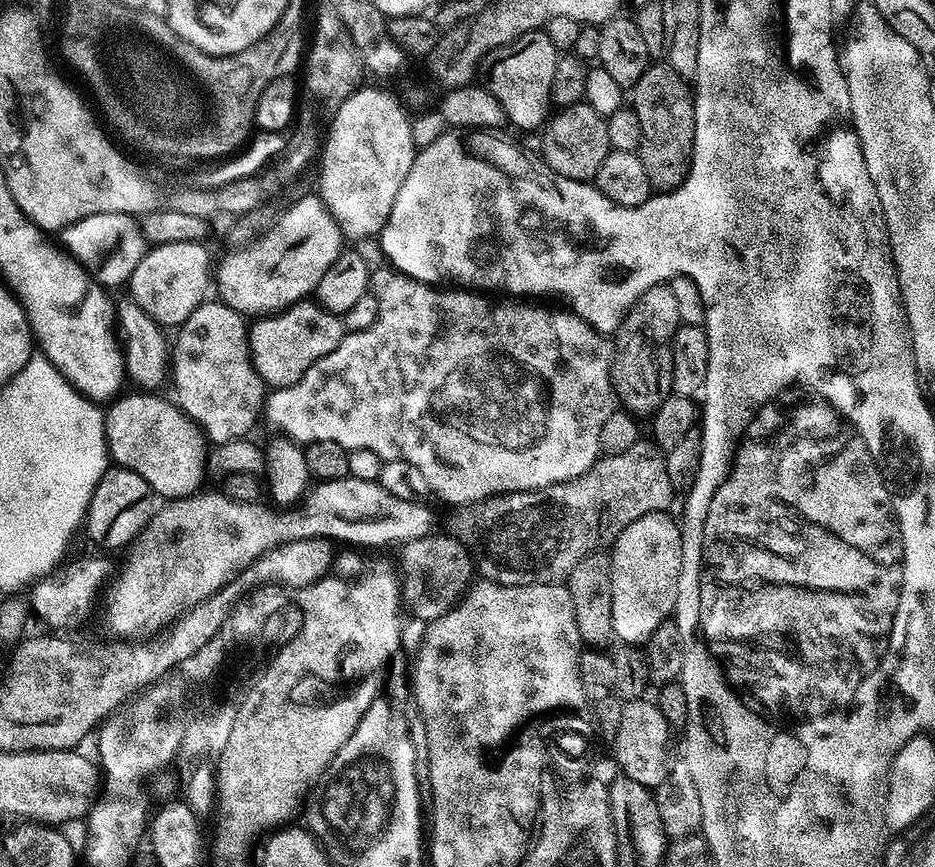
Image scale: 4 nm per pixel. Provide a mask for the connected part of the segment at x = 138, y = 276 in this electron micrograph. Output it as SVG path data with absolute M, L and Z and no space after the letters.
M194 240L149 247L138 266L134 266L134 274L126 285L127 291L132 291L131 302L165 329L172 330L184 324L186 318L190 318L190 314L194 314L197 306L205 303L209 295L208 276L210 280L214 261L208 257L206 245L207 243Z

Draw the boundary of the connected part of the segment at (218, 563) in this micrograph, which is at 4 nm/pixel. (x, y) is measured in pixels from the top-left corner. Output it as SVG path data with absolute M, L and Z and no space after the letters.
M350 475L341 480L319 481L307 495L308 508L277 511L265 504L239 504L223 491L201 490L157 507L156 517L131 545L128 562L114 588L115 635L140 638L159 632L185 611L226 587L263 552L292 540L341 540L341 545L364 549L380 548L383 544L403 546L434 532L427 503L394 498L379 480L362 482L362 478Z

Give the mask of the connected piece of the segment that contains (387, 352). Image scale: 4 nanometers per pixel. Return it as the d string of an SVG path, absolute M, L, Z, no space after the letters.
M376 266L376 267L373 267L373 268L372 268L372 283L371 283L371 285L370 285L370 292L371 292L371 295L373 295L373 296L376 296L376 297L377 297L377 298L378 298L378 318L374 318L374 326L370 326L370 327L369 327L369 328L367 328L367 329L366 329L366 330L362 330L362 331L361 331L361 332L350 332L350 333L347 333L347 334L346 334L346 335L345 335L345 336L344 336L344 337L343 337L343 338L342 338L342 342L338 342L338 346L337 346L337 347L336 347L336 348L335 348L335 349L334 349L334 350L330 350L330 354L326 354L326 358L318 358L318 362L314 362L314 366L310 366L310 370L306 370L306 374L302 374L302 378L298 378L298 382L294 382L294 383L293 383L293 384L291 384L291 385L290 385L290 386L286 386L286 387L285 387L285 388L277 388L277 389L275 389L275 390L272 390L272 391L269 391L269 392L268 392L268 393L267 393L267 396L266 396L266 399L265 399L265 402L264 402L264 406L263 406L263 409L262 409L262 416L263 416L263 419L264 419L264 420L266 420L266 419L268 419L268 420L269 420L269 422L270 422L270 423L272 423L272 424L273 424L273 426L274 426L274 427L276 427L276 428L277 428L277 430L278 430L278 431L280 431L280 432L277 432L277 433L280 433L280 434L283 434L283 435L284 435L284 436L285 436L285 437L287 437L287 439L289 439L289 440L291 440L291 441L295 441L295 442L296 442L296 443L297 443L297 444L299 444L299 445L301 445L301 446L307 446L307 445L310 445L310 444L314 444L314 443L316 443L316 442L338 442L338 446L342 446L342 447L343 447L343 448L346 448L346 449L349 449L349 450L374 450L374 454L378 454L378 455L379 455L379 456L380 456L380 457L382 457L382 458L383 458L383 459L384 459L384 461L385 461L385 460L401 460L401 461L402 461L402 462L410 462L410 466L414 466L414 467L416 467L416 469L417 469L417 470L419 470L419 472L420 472L420 473L421 473L421 474L422 474L422 475L424 475L424 476L425 476L425 478L426 478L426 482L430 482L430 486L431 486L431 487L432 487L432 491L433 491L433 493L435 493L435 495L436 495L436 496L437 496L437 497L438 497L438 496L439 496L439 495L440 495L440 496L441 496L441 498L442 498L442 499L444 499L444 500L445 500L445 502L446 502L446 503L448 503L448 504L456 504L456 505L455 505L455 506L467 506L467 505L470 505L470 504L477 504L477 502L478 502L478 501L480 501L480 500L487 500L487 499L488 499L488 497L490 497L490 496L505 496L505 494L507 494L507 493L508 493L508 492L533 492L533 491L534 491L534 490L538 490L538 489L539 489L539 488L545 488L545 487L546 487L546 486L554 486L554 485L555 485L555 484L561 484L561 483L562 483L562 482L566 482L566 481L567 481L567 480L573 480L573 479L574 479L574 478L578 478L578 477L579 477L579 476L581 476L581 475L582 475L582 474L586 474L586 470L590 470L590 466L591 466L591 465L592 465L592 463L593 463L593 462L595 462L595 460L598 460L598 459L600 459L600 457L601 457L601 455L602 455L602 453L601 453L601 451L600 451L600 439L601 439L601 438L602 438L602 426L603 426L603 424L604 424L604 423L605 423L605 422L606 422L606 418L610 418L610 414L611 414L611 413L612 413L612 412L615 412L615 411L617 411L617 408L618 408L618 401L617 401L617 398L616 398L616 394L615 394L615 392L613 392L613 391L612 391L612 358L611 358L611 355L610 355L610 348L609 348L609 345L608 345L608 348L607 348L607 346L606 346L606 345L604 345L604 344L607 344L607 343L606 343L606 340L605 340L605 337L603 337L603 336L601 336L601 335L600 335L600 333L599 333L599 332L596 332L596 331L595 331L595 330L594 330L594 329L592 329L592 328L591 328L591 327L589 327L589 325L588 325L588 324L587 324L587 323L585 323L585 321L584 321L584 320L579 320L579 318L577 318L577 316L574 316L574 315L572 315L572 313L571 313L571 311L568 311L568 310L563 310L563 311L564 311L564 312L555 312L555 310L554 310L554 309L552 309L552 308L539 308L539 306L538 306L538 305L536 305L536 304L539 304L539 303L536 303L536 302L508 302L508 303L512 303L512 304L495 304L495 302L494 302L494 301L492 301L492 300L495 300L495 299L492 299L492 298L489 298L489 297L488 297L488 296L487 296L487 295L484 295L484 294L481 294L481 293L480 293L480 292L479 292L479 291L476 291L476 290L452 290L452 291L456 291L456 292L440 292L440 291L444 291L444 290L441 290L441 289L440 289L440 288L439 288L439 287L436 287L436 286L433 286L433 285L430 285L430 284L422 284L422 283L420 283L420 282L418 282L418 281L417 281L417 280L411 280L411 279L409 279L409 277L408 277L408 276L404 276L404 275L402 275L402 273L401 273L401 272L398 272L398 271L396 271L396 269L395 269L395 268L393 268L393 267L391 267L391 266L383 266L383 267L384 267L384 268L378 268L378 266Z

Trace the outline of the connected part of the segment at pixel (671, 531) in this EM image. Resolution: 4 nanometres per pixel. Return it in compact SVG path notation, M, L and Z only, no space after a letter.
M651 512L638 522L630 522L622 534L618 534L616 543L611 545L612 585L614 586L614 630L615 639L620 644L633 646L647 645L648 640L664 621L676 611L678 598L678 578L682 570L681 525L668 512Z

